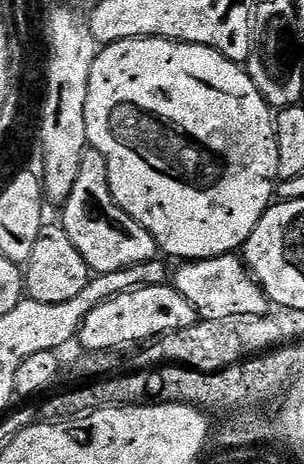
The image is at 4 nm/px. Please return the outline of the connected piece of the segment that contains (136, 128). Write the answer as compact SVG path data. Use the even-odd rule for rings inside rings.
M136 38L133 40L118 40L116 44L109 44L98 49L95 61L92 64L92 73L89 74L88 94L85 98L85 126L87 127L87 142L90 147L101 150L101 154L107 163L109 170L109 186L113 198L121 206L121 210L125 210L130 216L139 223L139 225L149 233L155 240L156 245L160 249L163 248L171 256L180 256L180 261L194 262L197 260L208 260L214 256L225 256L234 253L236 250L242 249L249 237L253 234L253 230L257 226L257 222L263 216L264 212L271 207L273 197L277 192L277 138L275 137L275 122L273 119L273 108L269 105L268 97L263 96L257 90L257 86L251 81L250 76L240 65L234 64L232 60L226 60L219 52L214 52L212 48L206 48L200 44L184 44L178 40L160 40L158 38Z

